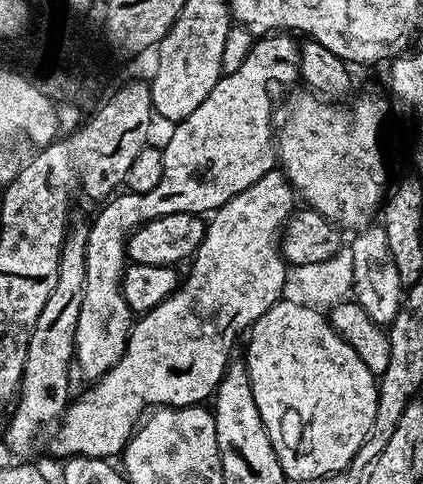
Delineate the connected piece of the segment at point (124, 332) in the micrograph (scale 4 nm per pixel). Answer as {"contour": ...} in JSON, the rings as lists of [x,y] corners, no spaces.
{"contour":[[[271,33],[255,38],[250,47],[248,57],[240,69],[227,71],[221,79],[216,81],[216,89],[204,97],[204,102],[193,113],[188,113],[178,123],[173,124],[170,136],[162,147],[164,157],[164,173],[156,189],[148,189],[148,193],[135,195],[133,193],[118,193],[107,198],[101,204],[98,216],[89,220],[88,241],[84,253],[84,297],[80,301],[80,315],[76,321],[74,334],[74,363],[76,371],[93,381],[100,378],[120,357],[126,348],[132,326],[132,312],[128,301],[124,301],[122,292],[122,274],[126,272],[128,260],[126,257],[126,241],[130,234],[142,226],[143,223],[159,219],[172,213],[188,213],[189,215],[205,216],[222,207],[236,193],[244,193],[260,177],[264,177],[276,167],[276,127],[270,118],[274,115],[274,103],[270,100],[270,86],[273,83],[298,83],[298,48],[297,42],[293,43],[291,36],[286,33]]]}

